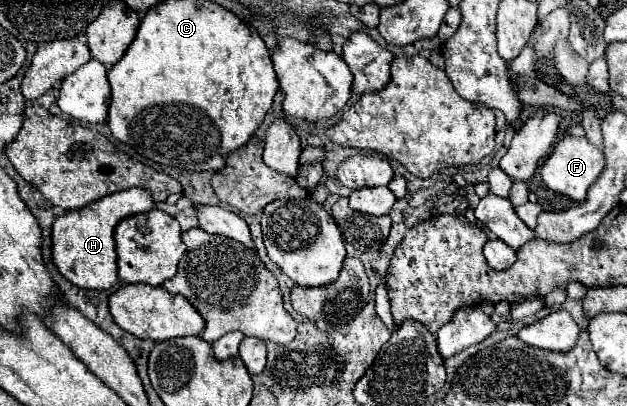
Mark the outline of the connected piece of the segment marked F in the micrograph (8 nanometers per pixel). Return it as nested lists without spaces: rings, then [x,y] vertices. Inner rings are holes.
[[[564,136],[554,146],[554,152],[548,156],[544,166],[540,168],[540,176],[544,184],[556,194],[564,194],[574,202],[584,202],[588,188],[600,178],[602,170],[604,170],[604,154],[594,144],[590,144],[586,138]]]

